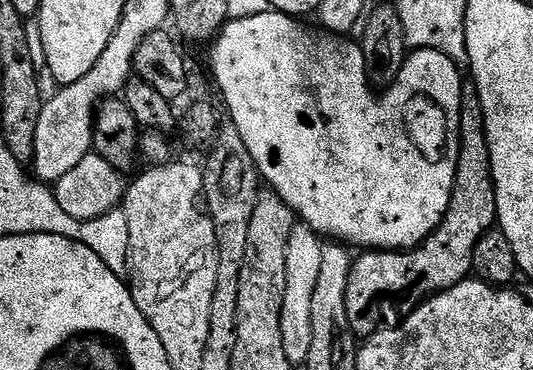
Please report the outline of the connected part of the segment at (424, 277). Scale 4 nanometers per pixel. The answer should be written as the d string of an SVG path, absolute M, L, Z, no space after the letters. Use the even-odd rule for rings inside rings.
M464 79L459 115L459 172L449 202L447 217L439 229L422 244L406 250L367 250L354 257L347 291L347 317L356 338L366 338L381 327L383 303L387 296L408 292L415 302L457 286L473 272L473 250L497 220L495 184L491 180L491 155L485 134L481 98L475 81Z

